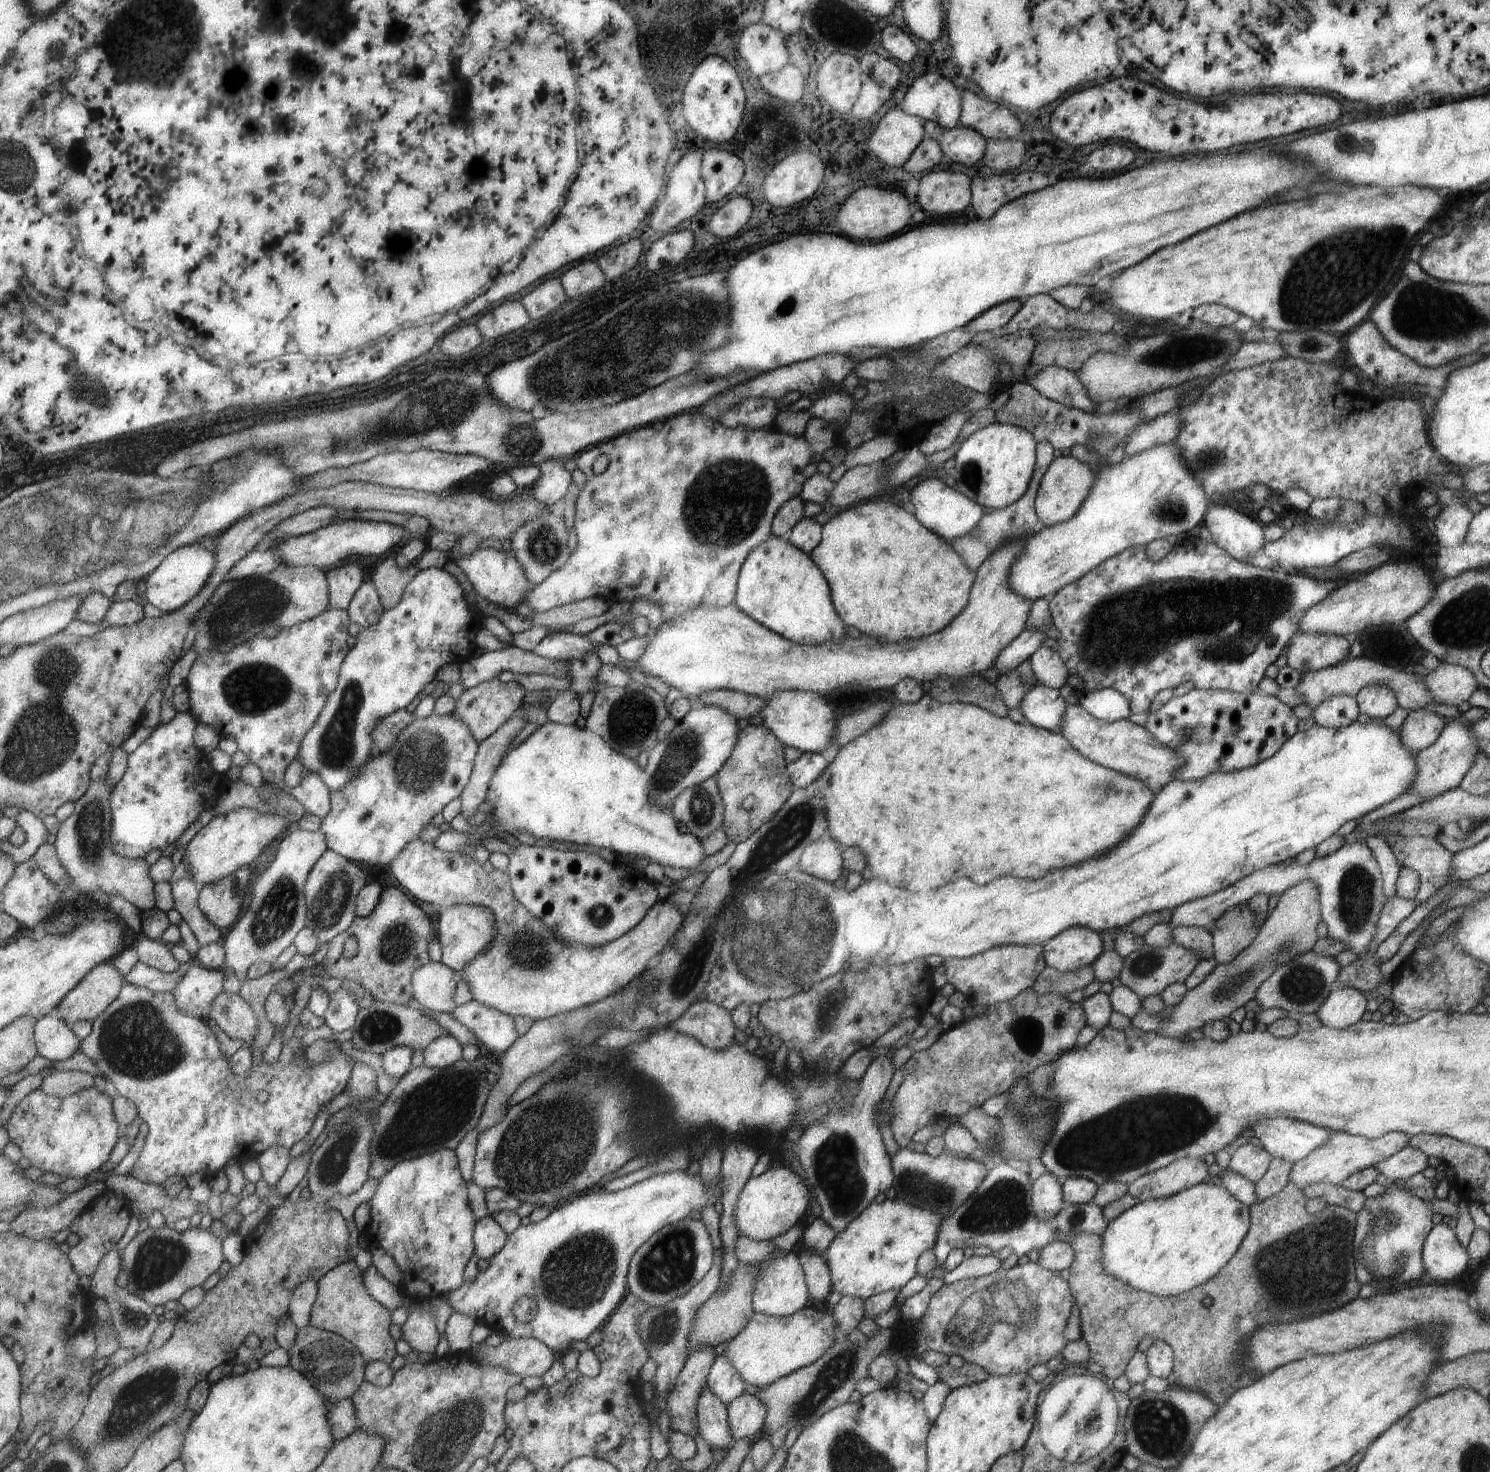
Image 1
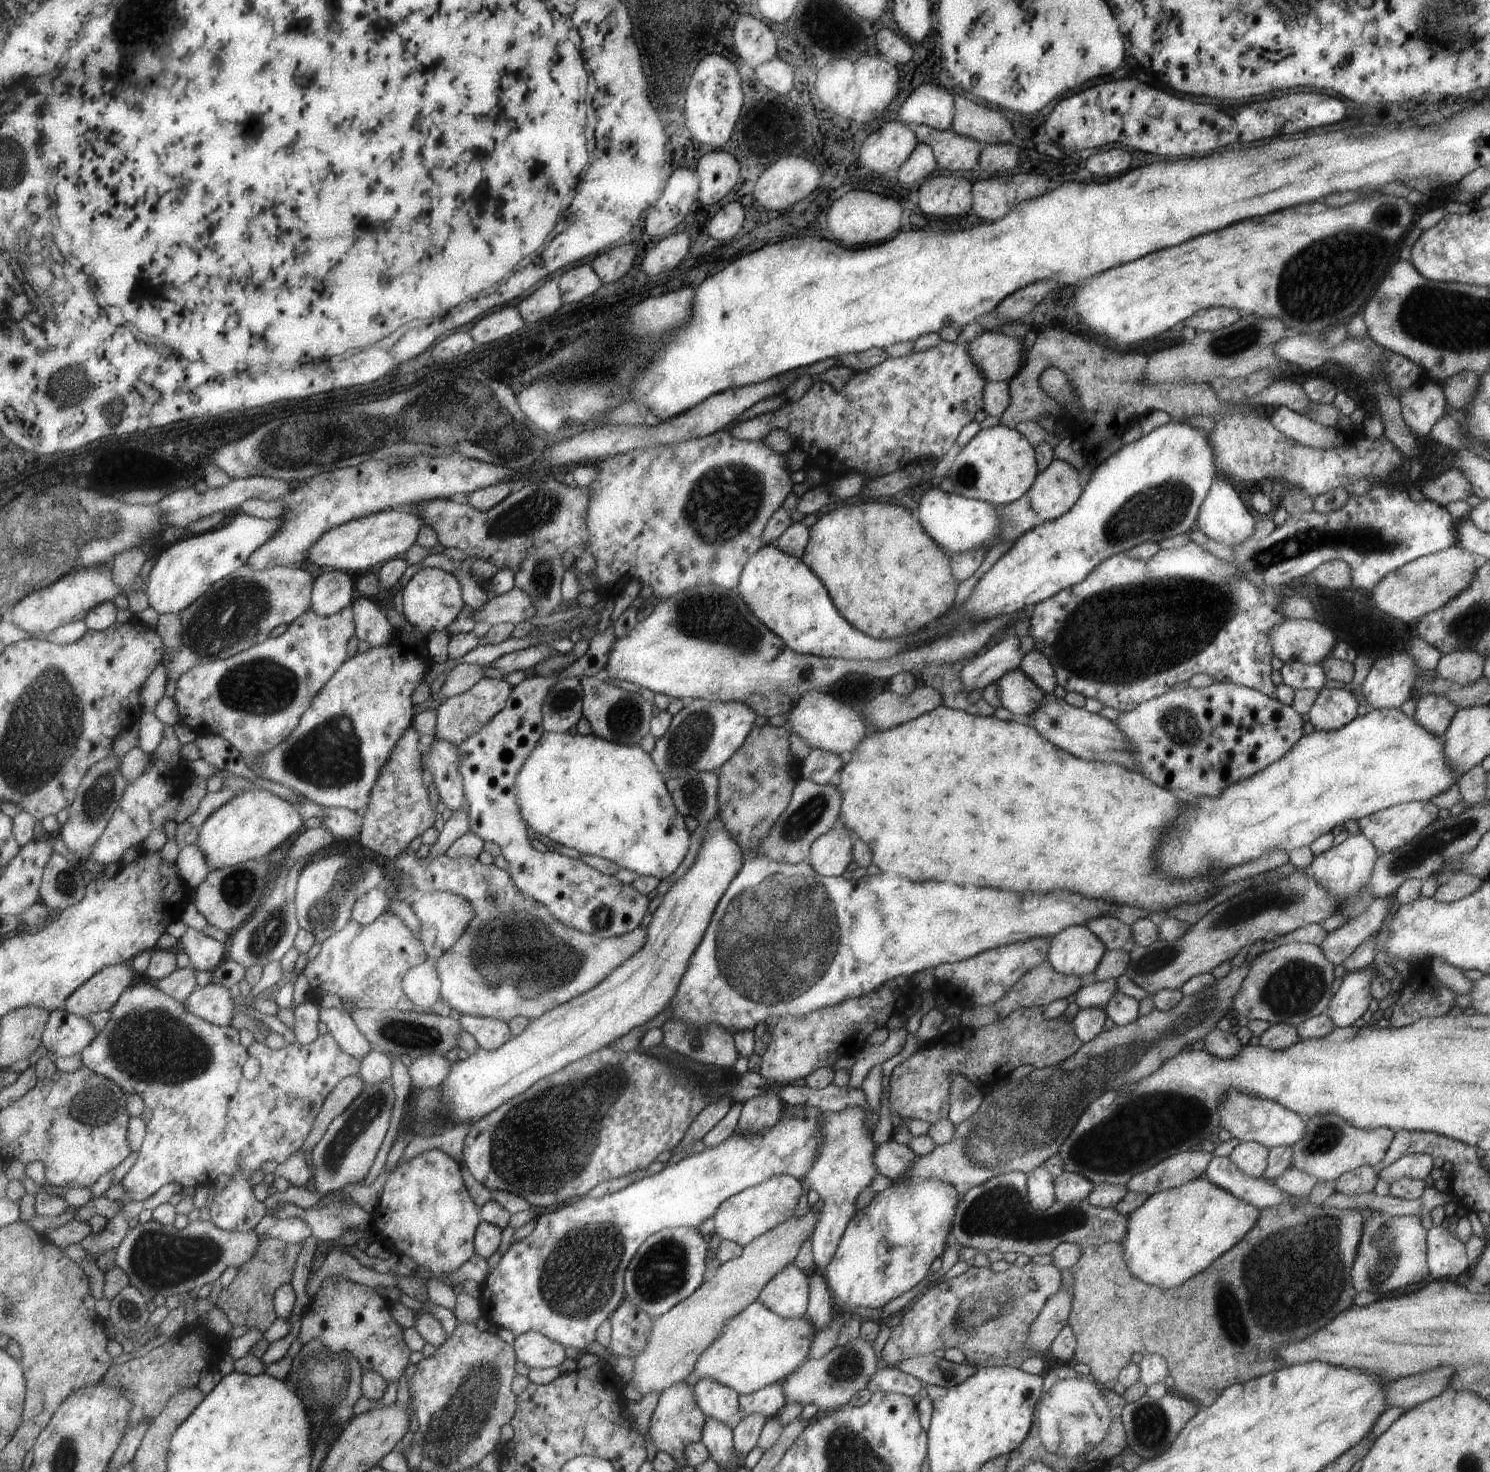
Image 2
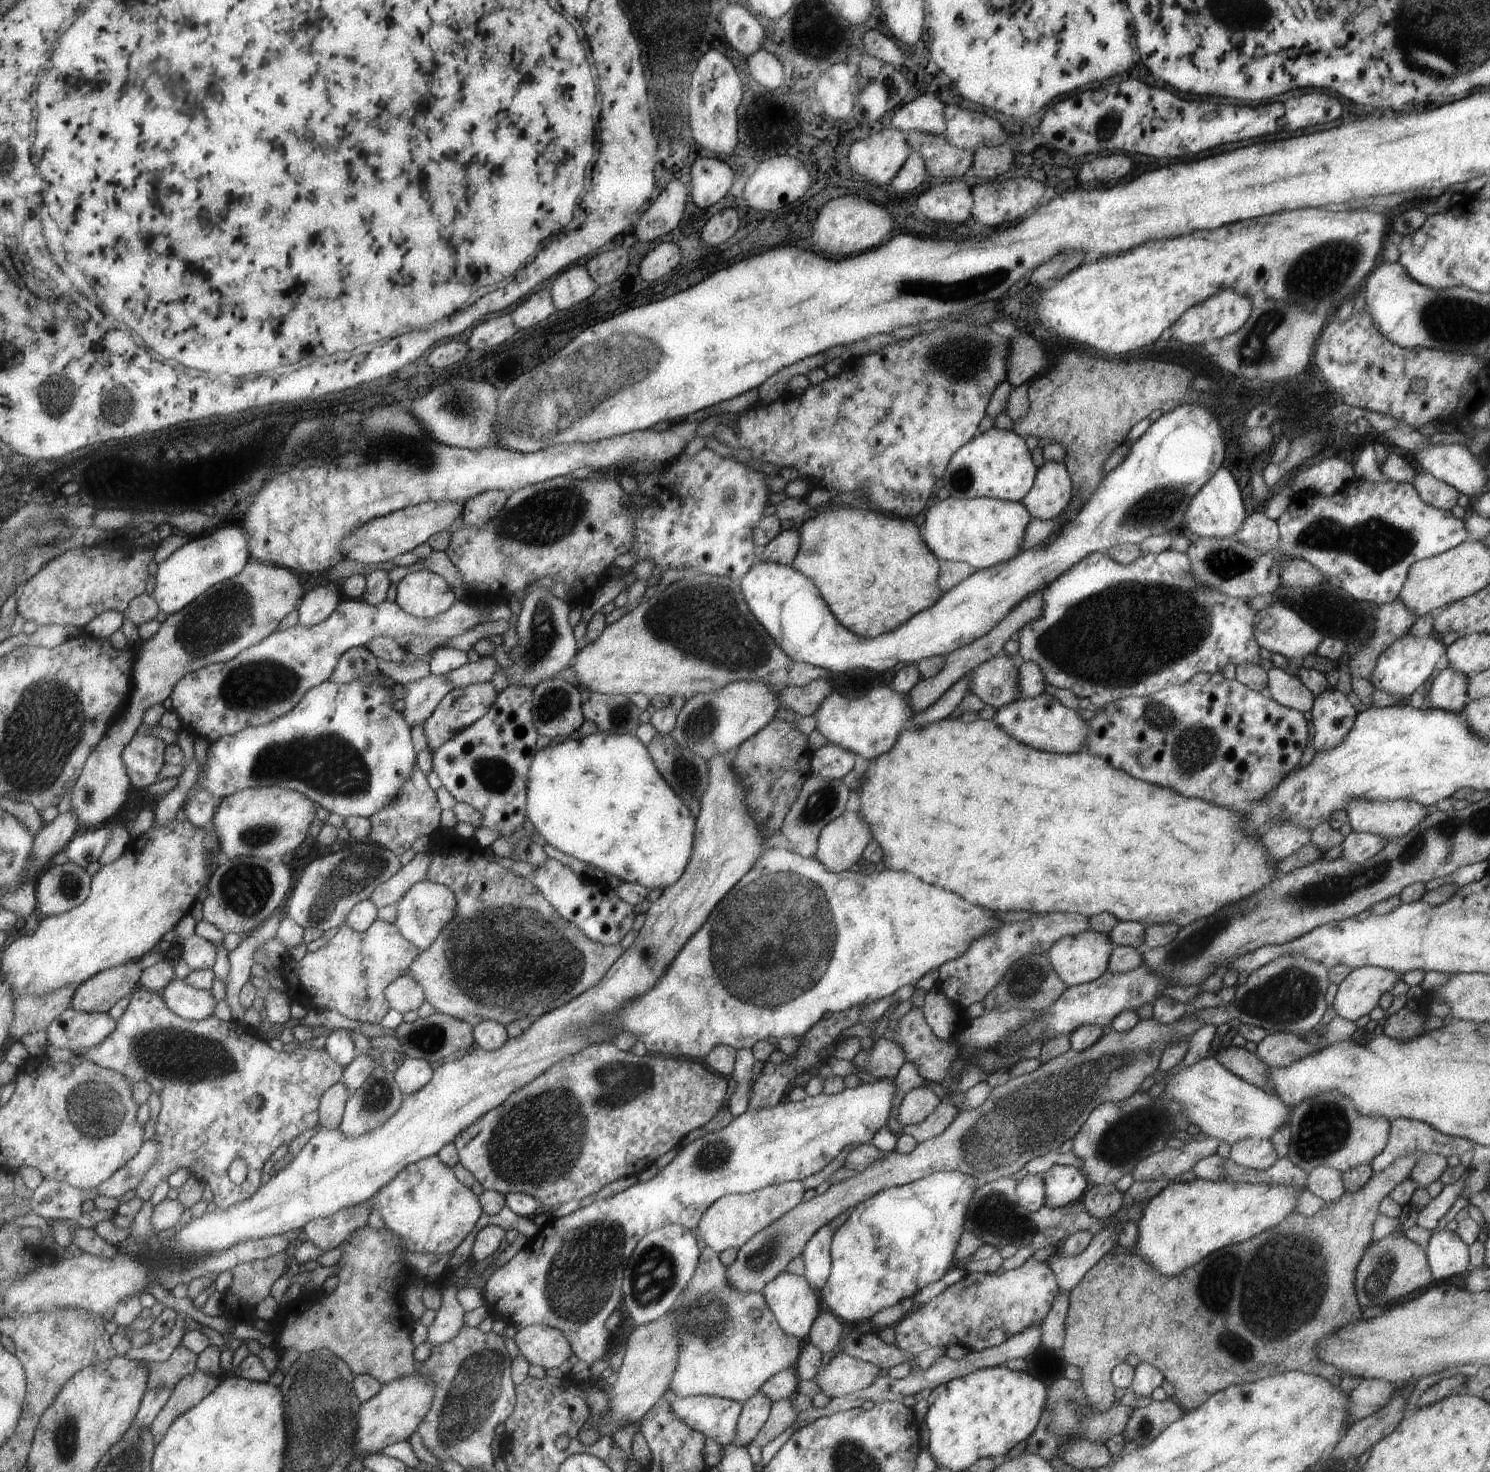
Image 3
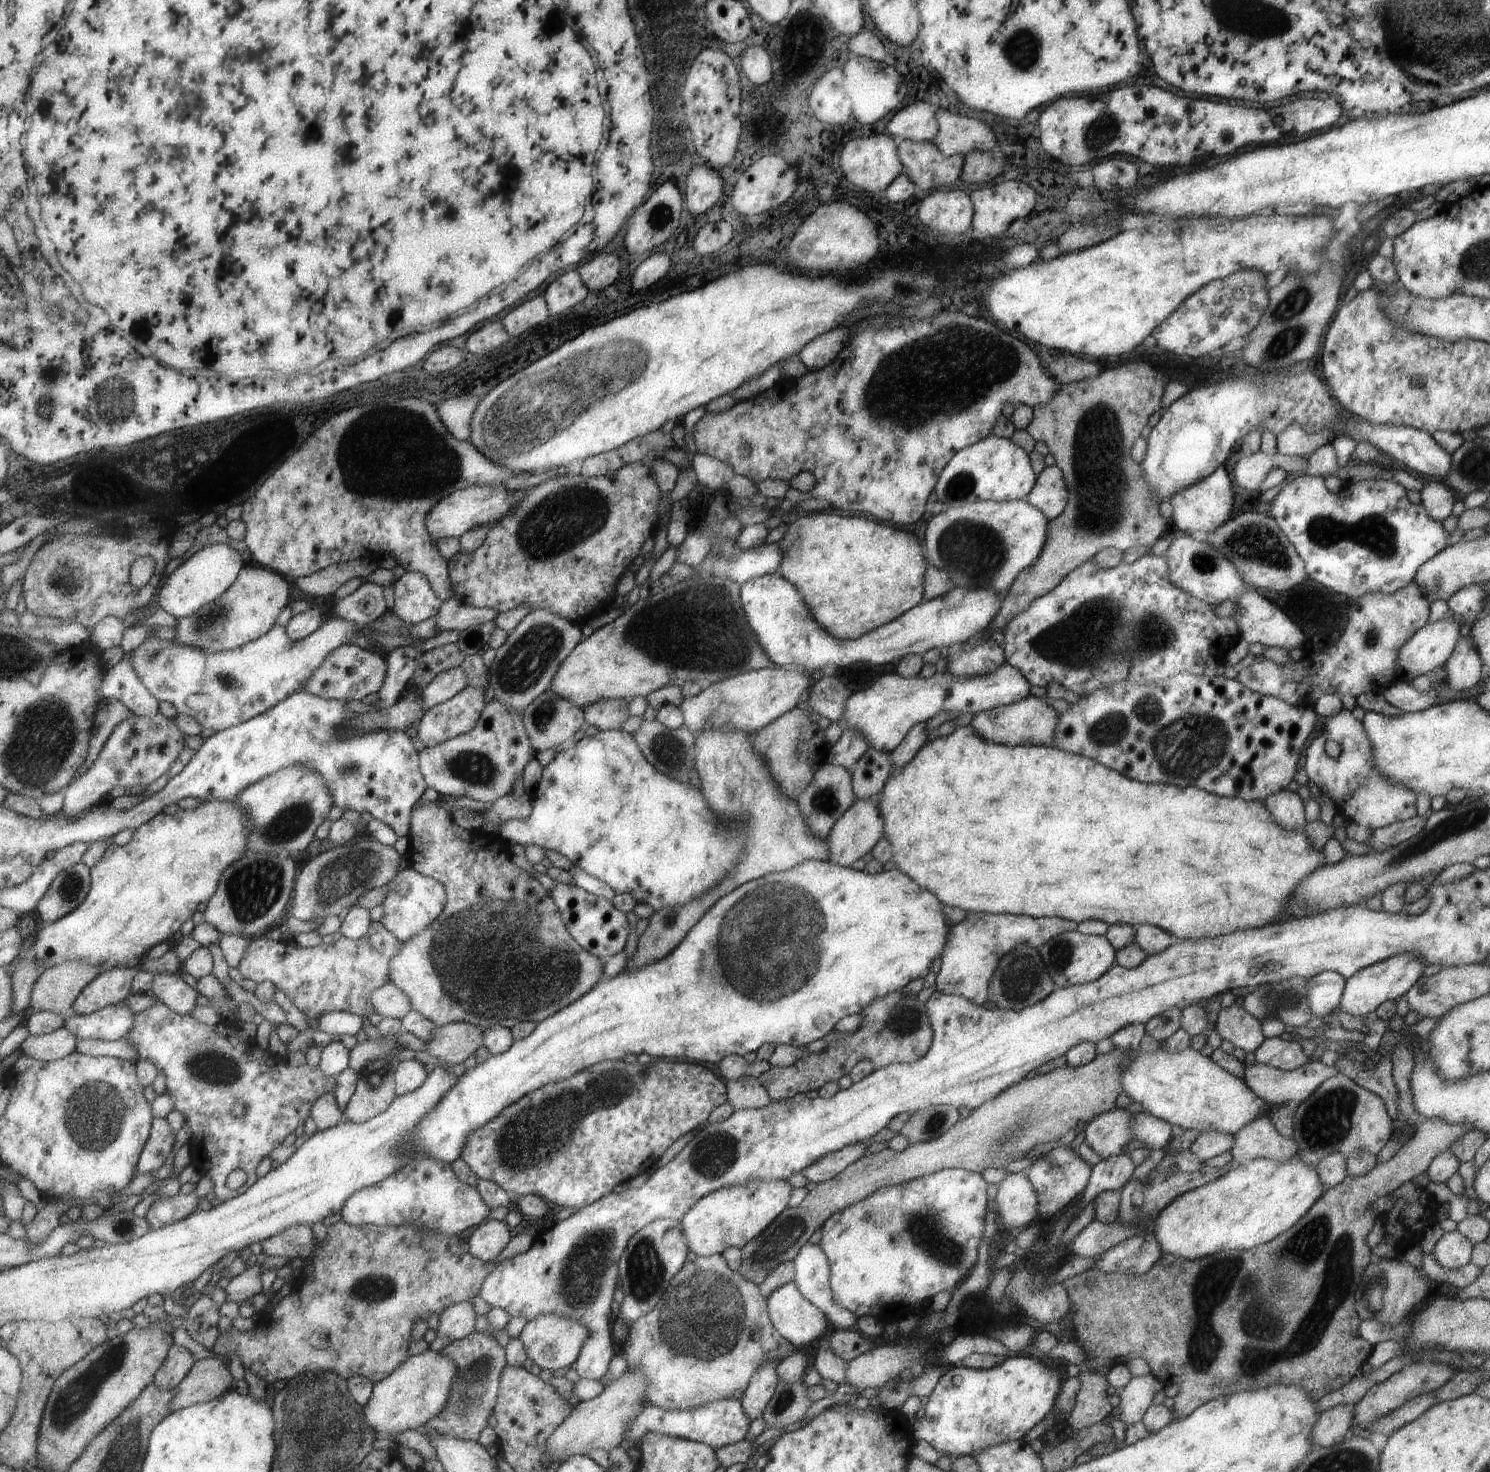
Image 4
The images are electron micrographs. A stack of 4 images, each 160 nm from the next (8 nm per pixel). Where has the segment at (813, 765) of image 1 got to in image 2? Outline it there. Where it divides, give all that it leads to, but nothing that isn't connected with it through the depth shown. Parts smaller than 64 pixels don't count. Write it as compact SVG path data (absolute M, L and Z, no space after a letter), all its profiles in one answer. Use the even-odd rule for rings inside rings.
M811 749L800 762L800 776L822 785L841 767L839 755L824 750Z

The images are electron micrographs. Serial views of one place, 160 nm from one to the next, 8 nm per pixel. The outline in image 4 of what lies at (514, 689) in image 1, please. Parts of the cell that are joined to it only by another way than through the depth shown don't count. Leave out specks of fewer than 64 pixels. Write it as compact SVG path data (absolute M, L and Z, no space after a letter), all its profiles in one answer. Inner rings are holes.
M468 686L457 696L430 708L418 724L418 735L427 747L471 732L488 705L485 689Z

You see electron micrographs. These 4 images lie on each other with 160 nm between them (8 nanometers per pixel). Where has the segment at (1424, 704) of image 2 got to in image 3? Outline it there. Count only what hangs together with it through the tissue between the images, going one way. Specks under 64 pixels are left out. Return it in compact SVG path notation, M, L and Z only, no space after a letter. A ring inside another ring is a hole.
M1447 666L1440 670L1431 682L1427 696L1429 709L1444 710L1453 714L1461 714L1466 705L1467 676Z

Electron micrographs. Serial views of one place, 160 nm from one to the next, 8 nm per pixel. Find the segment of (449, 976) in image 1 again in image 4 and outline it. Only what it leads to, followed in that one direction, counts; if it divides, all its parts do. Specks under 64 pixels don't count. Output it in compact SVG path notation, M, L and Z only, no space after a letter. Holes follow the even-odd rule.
M393 982L375 990L372 999L377 1013L383 1017L398 1018L401 1021L414 1010L409 995Z

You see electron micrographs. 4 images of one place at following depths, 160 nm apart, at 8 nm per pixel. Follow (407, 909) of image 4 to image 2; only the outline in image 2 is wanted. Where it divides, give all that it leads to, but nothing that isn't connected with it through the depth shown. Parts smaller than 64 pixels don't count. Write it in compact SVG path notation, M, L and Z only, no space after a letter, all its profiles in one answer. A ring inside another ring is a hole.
M435 891L433 894L420 894L412 903L411 908L421 922L420 941L426 947L431 960L438 961L451 950L460 938L466 934L471 921L476 917L473 904L464 896L447 891Z

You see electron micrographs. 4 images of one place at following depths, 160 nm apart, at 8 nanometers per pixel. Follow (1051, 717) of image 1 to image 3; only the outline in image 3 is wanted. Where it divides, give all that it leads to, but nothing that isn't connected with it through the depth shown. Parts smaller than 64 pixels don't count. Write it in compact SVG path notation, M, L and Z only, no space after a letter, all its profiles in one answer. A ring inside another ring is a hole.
M1001 652L976 666L969 674L969 690L994 709L1021 699L1018 660Z

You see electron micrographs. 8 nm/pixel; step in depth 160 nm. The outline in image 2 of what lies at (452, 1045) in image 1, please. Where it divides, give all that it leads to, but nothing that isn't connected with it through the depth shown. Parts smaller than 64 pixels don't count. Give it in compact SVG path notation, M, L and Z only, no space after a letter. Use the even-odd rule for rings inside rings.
M437 1053L413 1060L409 1070L411 1089L427 1090L441 1086L453 1067L454 1062Z

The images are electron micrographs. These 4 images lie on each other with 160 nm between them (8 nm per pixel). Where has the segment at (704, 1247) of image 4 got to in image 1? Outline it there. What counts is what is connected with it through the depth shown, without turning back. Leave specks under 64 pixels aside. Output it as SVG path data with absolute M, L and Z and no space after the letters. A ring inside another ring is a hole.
M777 1166L768 1168L756 1178L750 1177L735 1198L733 1220L735 1230L743 1238L767 1241L784 1234L810 1213L810 1196L806 1182L793 1169Z

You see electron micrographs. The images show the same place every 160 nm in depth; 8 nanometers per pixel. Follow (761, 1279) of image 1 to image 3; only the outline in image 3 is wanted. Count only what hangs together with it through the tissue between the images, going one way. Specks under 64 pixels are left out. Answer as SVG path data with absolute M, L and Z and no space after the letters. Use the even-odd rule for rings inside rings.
M783 1271L761 1290L780 1329L789 1336L808 1336L812 1320L819 1312L819 1302L805 1277Z

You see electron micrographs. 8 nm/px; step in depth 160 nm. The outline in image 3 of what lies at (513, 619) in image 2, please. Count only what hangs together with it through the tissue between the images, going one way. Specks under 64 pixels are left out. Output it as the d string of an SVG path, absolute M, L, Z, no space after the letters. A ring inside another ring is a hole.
M361 599L343 601L327 620L313 626L296 624L294 627L277 631L263 642L244 650L235 658L222 663L213 663L198 671L186 674L179 684L175 685L171 700L175 712L180 716L184 728L194 736L214 743L227 735L234 735L248 726L273 722L289 714L310 692L322 682L332 680L334 670L339 666L341 657L353 647L363 646L375 637L390 636L396 639L401 636L446 636L448 639L472 631L489 618L487 605L477 606L467 600L457 601L446 613L431 619L417 618L415 613L403 610L397 602L383 601L378 605L370 605Z

